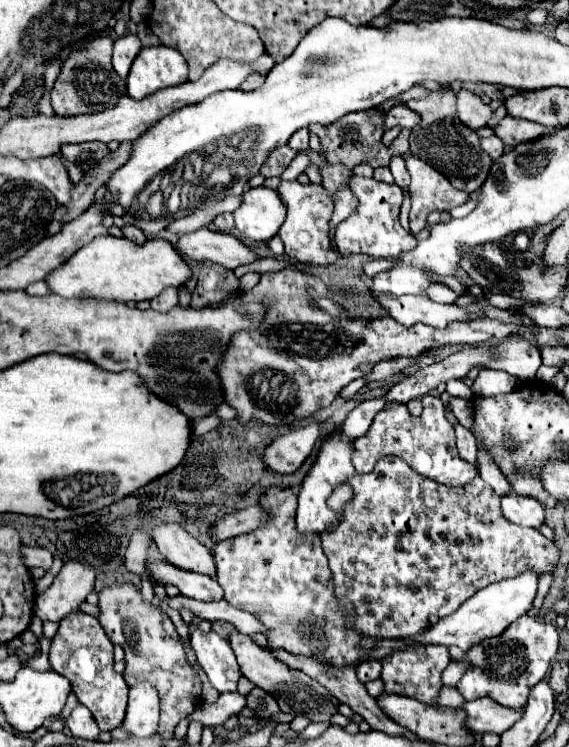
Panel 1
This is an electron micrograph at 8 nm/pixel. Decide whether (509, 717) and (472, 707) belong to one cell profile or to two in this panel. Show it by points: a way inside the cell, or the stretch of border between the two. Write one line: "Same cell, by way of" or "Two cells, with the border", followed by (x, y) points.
Same cell, by way of (490, 715)

